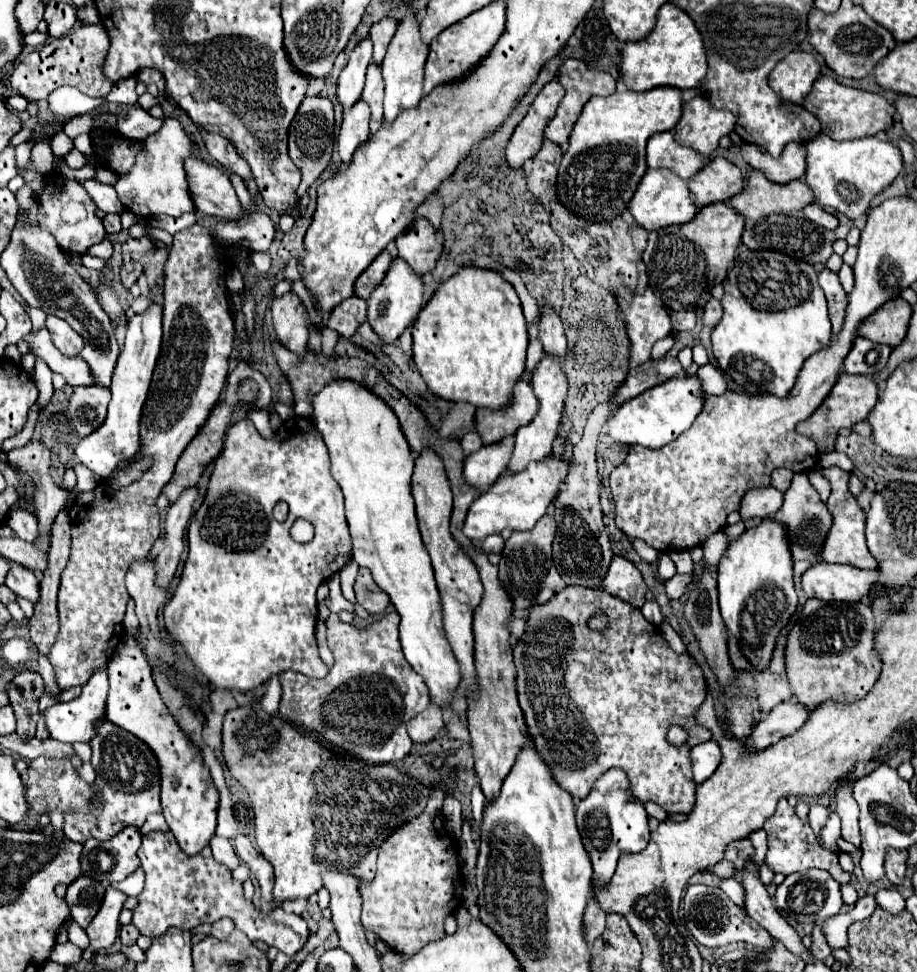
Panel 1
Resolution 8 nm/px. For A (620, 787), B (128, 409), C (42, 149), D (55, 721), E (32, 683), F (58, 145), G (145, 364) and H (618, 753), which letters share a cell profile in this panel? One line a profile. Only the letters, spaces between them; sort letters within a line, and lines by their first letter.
A
B G
C
D
E
F
H

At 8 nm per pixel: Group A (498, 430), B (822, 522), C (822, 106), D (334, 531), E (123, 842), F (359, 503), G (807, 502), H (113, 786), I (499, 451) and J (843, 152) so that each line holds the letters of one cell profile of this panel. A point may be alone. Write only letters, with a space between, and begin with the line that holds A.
A
B G
C
D
E
F
H
I
J

